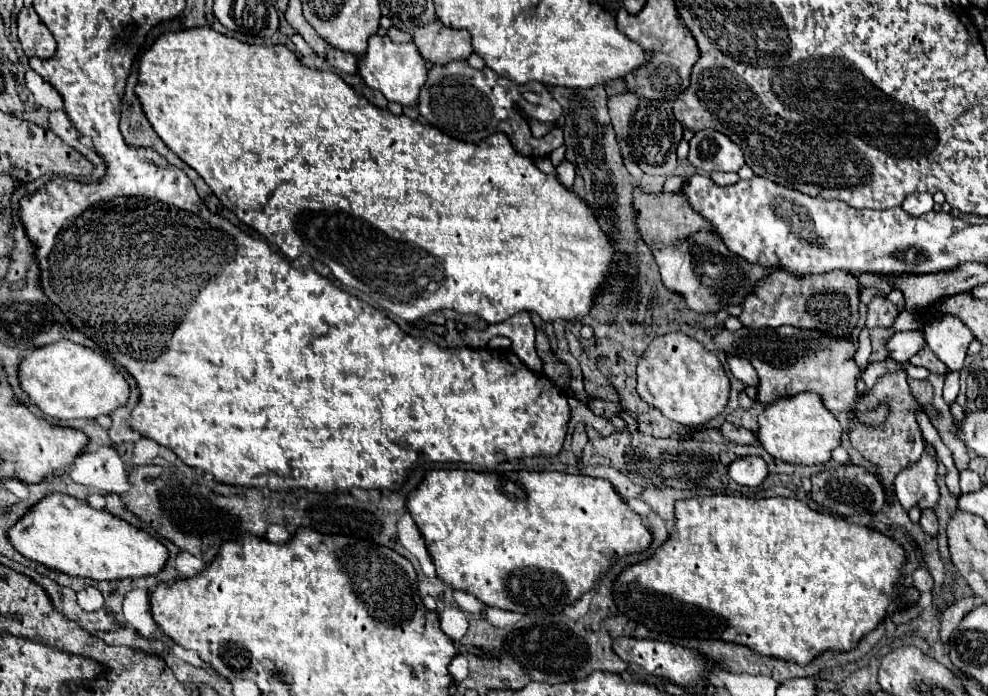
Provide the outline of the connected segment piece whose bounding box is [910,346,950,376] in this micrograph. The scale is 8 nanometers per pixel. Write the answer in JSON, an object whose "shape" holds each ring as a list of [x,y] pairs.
{"shape":[[[926,346],[924,350],[920,350],[914,358],[910,358],[910,364],[922,366],[922,368],[926,368],[926,370],[938,374],[938,376],[948,376],[948,374],[950,374],[950,370],[934,356],[934,352],[932,352],[928,346]]]}

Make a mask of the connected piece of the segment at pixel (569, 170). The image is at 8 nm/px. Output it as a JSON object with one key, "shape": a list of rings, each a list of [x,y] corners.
{"shape":[[[562,162],[558,168],[556,168],[556,176],[558,176],[558,180],[564,184],[564,188],[572,188],[572,182],[574,182],[574,176],[576,176],[576,170],[574,170],[574,166],[570,164],[570,162]]]}

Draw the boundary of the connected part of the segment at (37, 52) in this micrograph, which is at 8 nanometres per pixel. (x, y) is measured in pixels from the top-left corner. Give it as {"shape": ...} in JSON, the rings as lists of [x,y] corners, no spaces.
{"shape":[[[22,8],[18,14],[18,38],[26,56],[52,58],[56,52],[56,40],[42,24],[34,8]]]}

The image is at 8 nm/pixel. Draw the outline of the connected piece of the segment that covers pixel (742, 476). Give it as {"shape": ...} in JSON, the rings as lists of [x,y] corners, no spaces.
{"shape":[[[742,456],[742,458],[736,458],[728,466],[728,476],[736,484],[750,486],[750,488],[762,484],[762,480],[766,478],[766,474],[768,474],[766,462],[762,458],[758,458],[758,456]]]}

